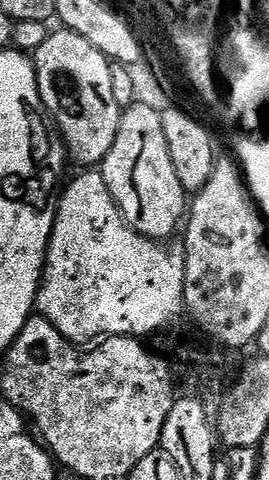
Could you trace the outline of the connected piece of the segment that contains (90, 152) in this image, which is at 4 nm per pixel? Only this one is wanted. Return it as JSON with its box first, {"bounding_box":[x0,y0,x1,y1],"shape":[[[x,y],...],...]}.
{"bounding_box":[31,27,123,167],"shape":[[[68,27],[62,30],[62,33],[50,32],[43,47],[31,57],[37,69],[41,107],[48,120],[57,124],[69,144],[70,155],[81,167],[97,167],[105,160],[107,151],[111,151],[111,143],[115,143],[123,112],[122,106],[115,103],[115,91],[111,87],[111,61],[83,34],[74,33]]]}

